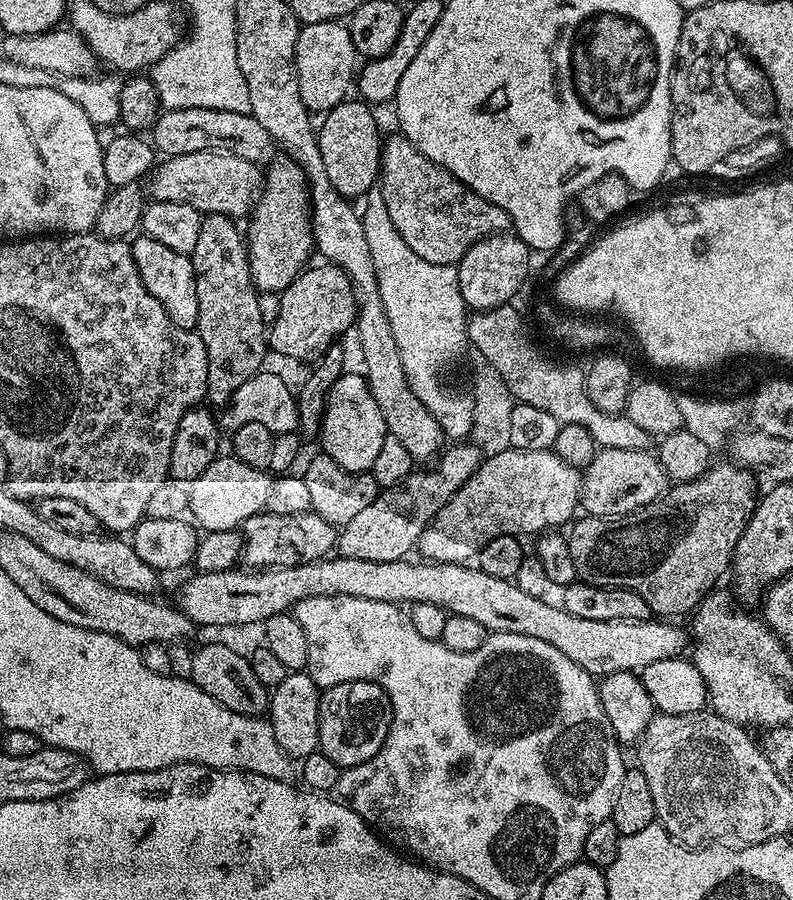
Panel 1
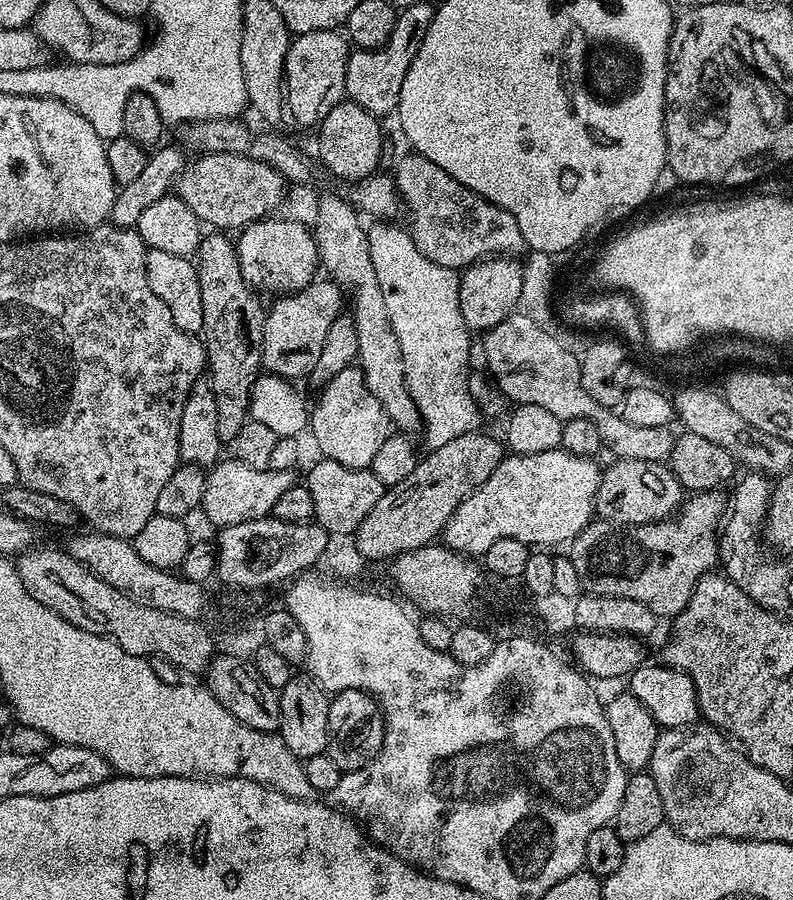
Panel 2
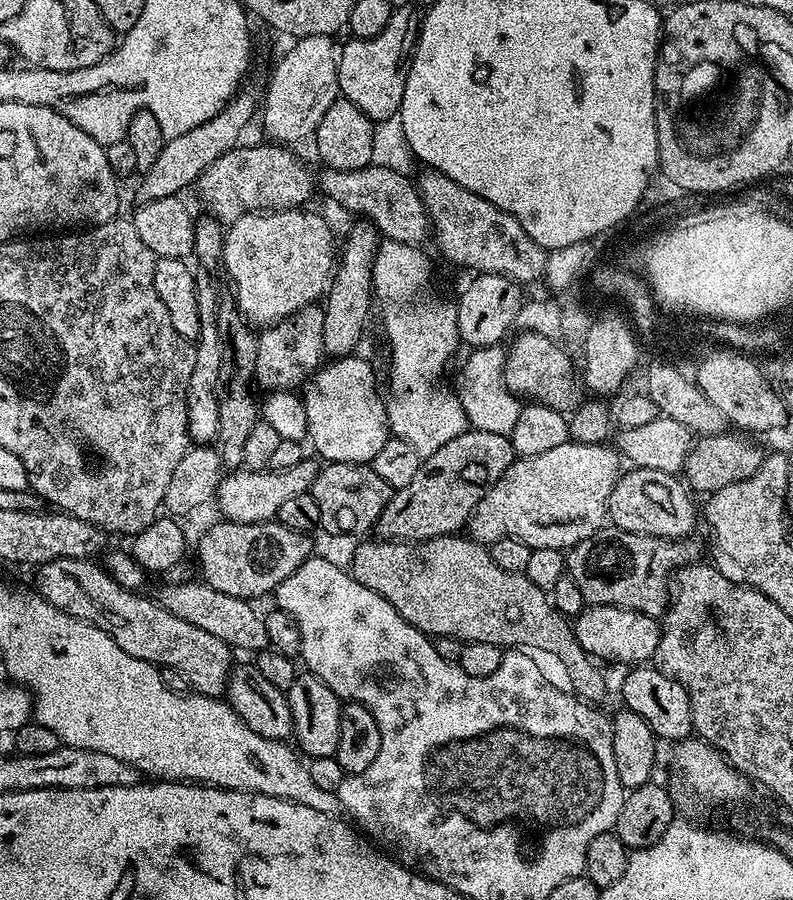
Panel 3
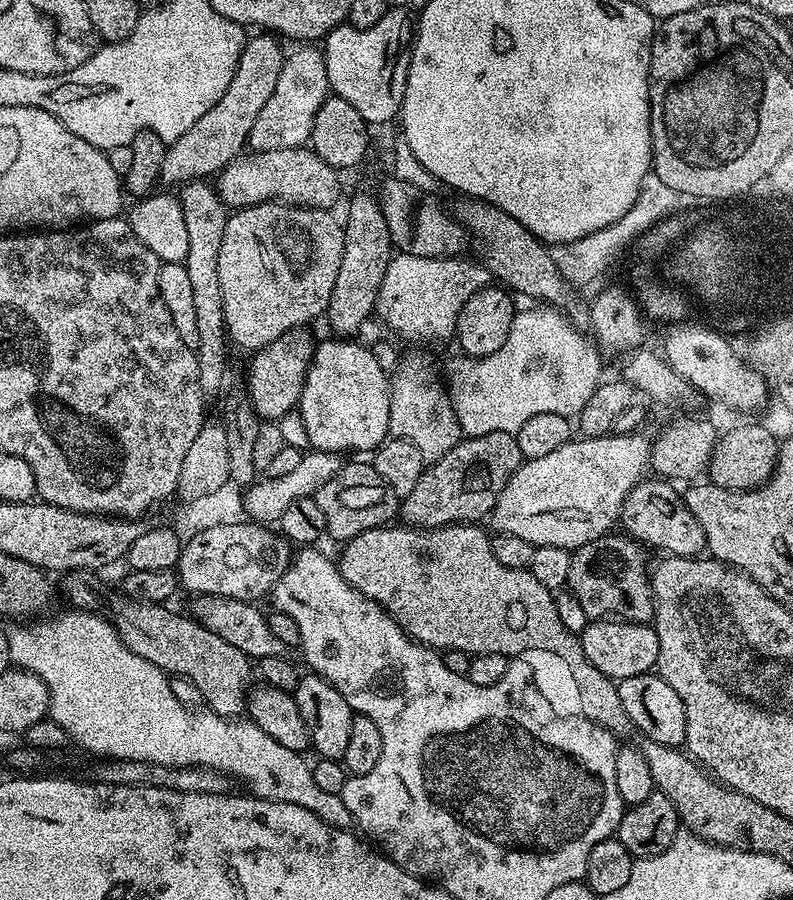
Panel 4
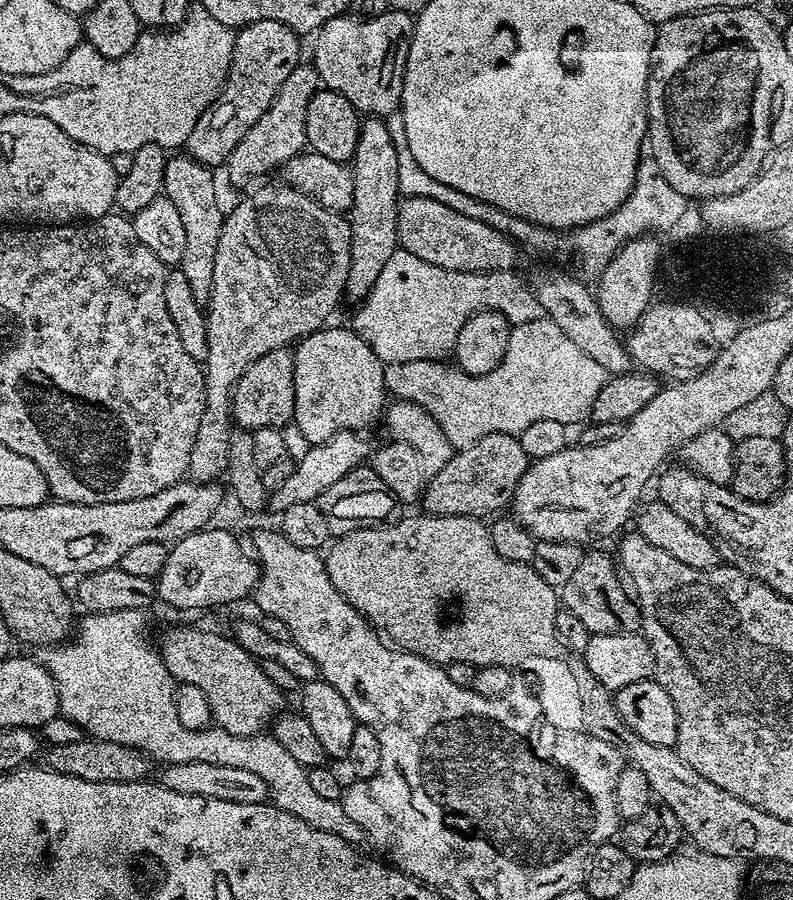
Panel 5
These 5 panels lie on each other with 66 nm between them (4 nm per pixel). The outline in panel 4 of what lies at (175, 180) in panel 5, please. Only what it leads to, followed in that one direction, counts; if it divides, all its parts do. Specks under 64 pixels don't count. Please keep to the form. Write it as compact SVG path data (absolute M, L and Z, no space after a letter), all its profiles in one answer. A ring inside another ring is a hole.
M207 179L190 180L179 189L182 218L186 218L186 235L190 237L190 250L186 250L184 265L190 274L194 293L194 306L198 321L199 347L194 351L198 362L198 382L205 398L220 392L224 375L228 372L228 347L222 310L222 286L218 283L218 249L222 247L222 234L226 234L229 209L220 199L219 191Z

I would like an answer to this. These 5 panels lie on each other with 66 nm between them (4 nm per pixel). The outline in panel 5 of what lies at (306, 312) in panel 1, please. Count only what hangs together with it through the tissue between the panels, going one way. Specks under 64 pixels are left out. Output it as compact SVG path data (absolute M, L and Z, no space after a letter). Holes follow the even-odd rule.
M291 347L279 348L278 350L270 350L270 354L262 354L262 358L258 358L258 362L254 362L242 374L242 378L237 380L236 387L232 390L232 419L241 429L255 430L257 428L278 428L282 429L285 425L291 425L294 420L294 362L295 355Z

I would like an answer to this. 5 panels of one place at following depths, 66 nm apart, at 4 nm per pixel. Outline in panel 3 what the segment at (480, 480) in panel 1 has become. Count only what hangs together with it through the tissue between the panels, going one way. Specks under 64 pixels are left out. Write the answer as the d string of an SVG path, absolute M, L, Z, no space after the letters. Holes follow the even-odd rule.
M567 442L537 457L516 458L509 469L478 502L466 525L467 535L478 543L491 546L502 538L518 538L533 548L567 550L590 538L608 520L608 499L622 475L622 457L615 447L602 444Z

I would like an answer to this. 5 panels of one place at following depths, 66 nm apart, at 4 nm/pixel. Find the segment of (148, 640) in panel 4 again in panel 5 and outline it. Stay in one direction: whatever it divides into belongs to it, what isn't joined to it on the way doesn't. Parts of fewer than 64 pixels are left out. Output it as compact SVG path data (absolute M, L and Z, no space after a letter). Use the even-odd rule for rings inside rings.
M172 628L164 637L158 640L158 651L160 657L166 662L166 668L170 670L172 679L180 684L198 686L209 700L212 719L215 727L228 731L238 736L258 736L265 731L264 728L273 723L285 711L285 693L281 692L270 678L266 678L264 665L256 657L251 656L234 638L228 640L219 636L216 632L203 632L200 628Z

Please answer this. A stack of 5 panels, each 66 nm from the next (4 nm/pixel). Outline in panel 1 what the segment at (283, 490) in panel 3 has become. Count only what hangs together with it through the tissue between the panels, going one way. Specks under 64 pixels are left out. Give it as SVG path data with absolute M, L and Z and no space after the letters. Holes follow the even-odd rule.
M221 454L187 485L188 512L205 533L237 530L244 525L246 518L265 511L272 481L273 477L267 471L246 466L246 462L231 454Z

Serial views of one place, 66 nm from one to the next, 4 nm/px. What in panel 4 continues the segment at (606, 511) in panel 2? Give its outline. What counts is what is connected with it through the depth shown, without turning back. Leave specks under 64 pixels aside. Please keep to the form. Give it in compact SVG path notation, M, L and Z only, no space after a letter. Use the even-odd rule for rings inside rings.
M663 478L648 479L634 485L622 506L619 523L624 524L623 531L649 549L657 548L660 554L699 557L706 548L704 531L684 504L683 495L676 493L672 489L675 487Z

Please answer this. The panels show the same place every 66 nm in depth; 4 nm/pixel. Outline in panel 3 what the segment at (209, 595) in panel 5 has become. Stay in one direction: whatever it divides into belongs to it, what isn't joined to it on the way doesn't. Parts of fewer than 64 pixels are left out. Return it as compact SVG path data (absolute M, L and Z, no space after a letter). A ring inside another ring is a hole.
M233 520L217 522L207 530L200 543L195 545L196 560L200 563L198 576L201 581L214 590L222 590L222 594L230 594L234 598L242 598L249 602L255 596L275 593L277 586L302 562L313 555L311 535L295 532L279 522L266 524L236 524Z

